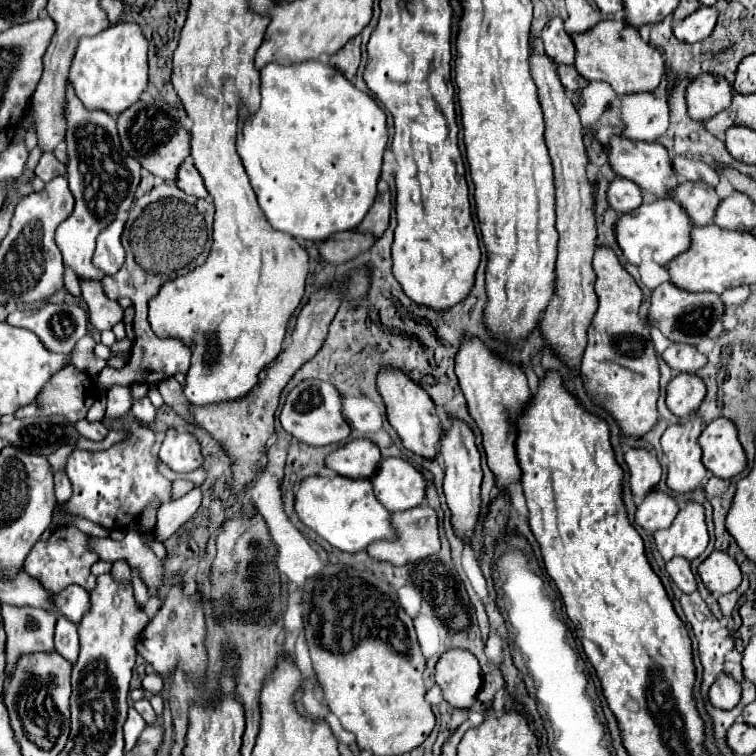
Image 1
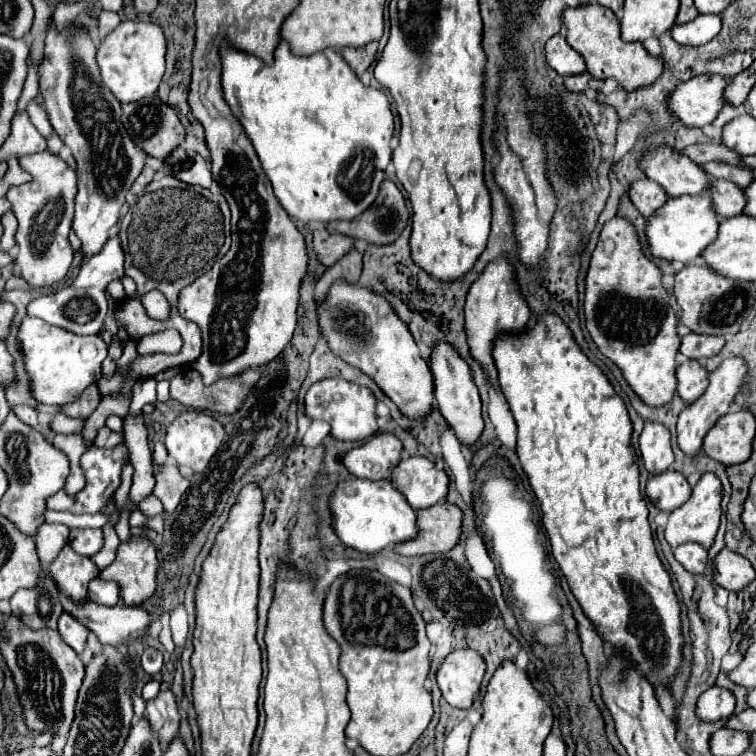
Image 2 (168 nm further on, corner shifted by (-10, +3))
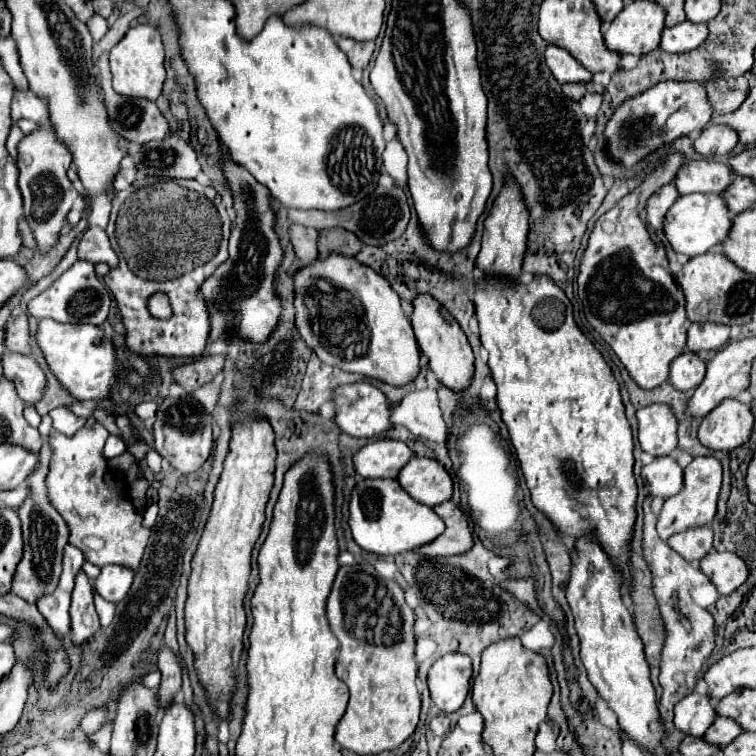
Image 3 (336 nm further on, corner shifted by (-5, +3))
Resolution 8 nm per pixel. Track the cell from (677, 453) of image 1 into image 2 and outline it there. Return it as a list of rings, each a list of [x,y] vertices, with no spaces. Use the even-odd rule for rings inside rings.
[[[734,355],[734,357],[728,357],[724,359],[712,373],[710,373],[710,385],[708,389],[704,391],[704,395],[700,399],[696,399],[694,403],[690,403],[688,407],[682,409],[682,413],[678,415],[678,445],[680,449],[694,457],[700,453],[700,447],[702,447],[702,439],[704,435],[708,433],[708,429],[716,423],[718,417],[726,415],[730,411],[730,405],[734,403],[736,395],[742,391],[742,385],[744,385],[744,377],[748,373],[748,365],[742,357]]]

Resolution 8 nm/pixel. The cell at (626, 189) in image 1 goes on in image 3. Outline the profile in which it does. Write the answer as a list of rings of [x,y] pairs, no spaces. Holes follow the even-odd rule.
[[[669,183],[669,185],[663,185],[661,189],[657,189],[653,195],[651,195],[651,199],[645,203],[645,211],[647,211],[647,223],[655,229],[655,231],[659,231],[661,227],[663,227],[663,217],[665,217],[665,213],[669,211],[669,207],[675,203],[675,199],[679,197],[679,193],[677,193],[677,189],[675,189],[675,185],[673,183]]]

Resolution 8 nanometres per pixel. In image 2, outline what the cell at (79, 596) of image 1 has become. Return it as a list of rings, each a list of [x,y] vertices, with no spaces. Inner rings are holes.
[[[96,577],[90,587],[90,601],[98,603],[98,605],[118,605],[120,603],[120,587],[116,581],[106,581],[102,577]]]

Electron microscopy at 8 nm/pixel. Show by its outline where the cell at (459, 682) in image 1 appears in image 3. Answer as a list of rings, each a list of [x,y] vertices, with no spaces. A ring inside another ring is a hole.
[[[463,653],[443,655],[439,661],[433,663],[427,677],[433,703],[445,713],[457,711],[469,693],[471,675],[473,665],[469,655]]]

